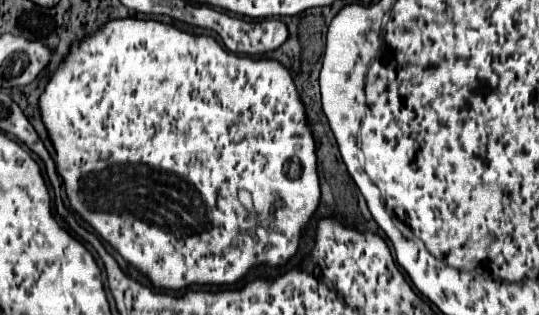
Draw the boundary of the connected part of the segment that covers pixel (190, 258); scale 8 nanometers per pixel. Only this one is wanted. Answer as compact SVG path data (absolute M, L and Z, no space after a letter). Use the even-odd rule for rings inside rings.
M154 19L113 20L99 28L93 36L73 44L71 54L51 76L43 96L39 98L39 108L57 152L55 162L65 180L71 208L81 214L129 264L141 270L159 288L179 290L189 284L235 284L255 264L281 266L297 252L301 232L311 214L317 210L321 190L315 168L315 140L311 128L307 126L305 108L297 88L289 72L277 60L253 60L249 56L237 56L225 50L211 36L193 36L171 23ZM241 188L253 194L255 212L249 212L239 202L237 192Z

